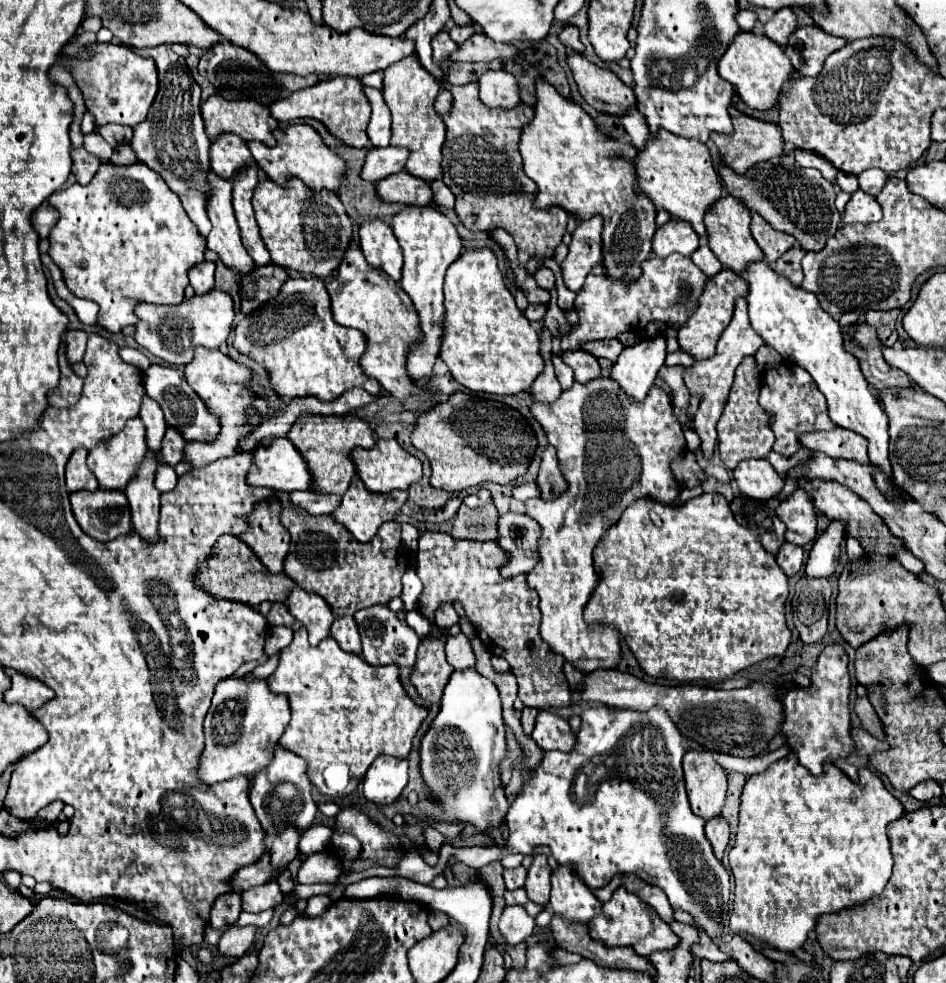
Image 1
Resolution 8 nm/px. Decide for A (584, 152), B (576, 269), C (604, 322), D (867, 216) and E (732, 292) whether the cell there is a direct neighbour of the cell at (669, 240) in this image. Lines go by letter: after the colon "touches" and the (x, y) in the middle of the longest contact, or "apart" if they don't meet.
A: touches (651, 239)
B: apart
C: touches (670, 254)
D: apart
E: apart

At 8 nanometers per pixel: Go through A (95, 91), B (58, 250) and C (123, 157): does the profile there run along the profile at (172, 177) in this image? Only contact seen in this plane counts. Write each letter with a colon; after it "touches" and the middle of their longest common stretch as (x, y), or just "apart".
A: touches (158, 82)
B: touches (173, 193)
C: touches (134, 151)

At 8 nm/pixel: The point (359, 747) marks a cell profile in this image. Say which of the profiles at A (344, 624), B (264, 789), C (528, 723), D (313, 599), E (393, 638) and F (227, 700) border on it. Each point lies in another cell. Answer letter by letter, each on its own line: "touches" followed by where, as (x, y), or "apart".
A: touches (343, 648)
B: touches (302, 758)
C: apart
D: touches (307, 636)
E: touches (377, 665)
F: touches (288, 706)

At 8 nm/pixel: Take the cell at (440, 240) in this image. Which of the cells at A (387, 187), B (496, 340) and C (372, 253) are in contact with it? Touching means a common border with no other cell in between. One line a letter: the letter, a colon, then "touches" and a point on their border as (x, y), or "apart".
A: touches (418, 206)
B: touches (443, 300)
C: touches (401, 250)

